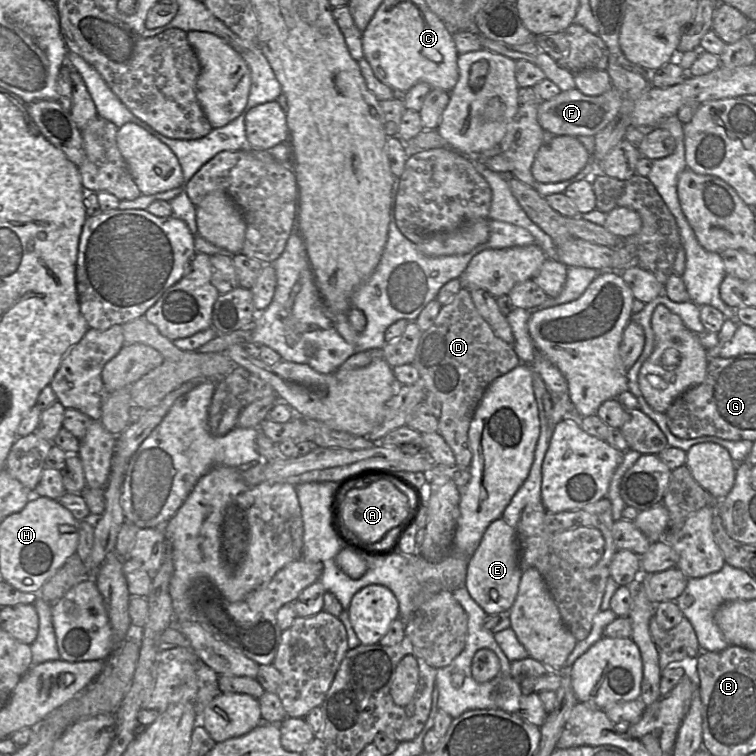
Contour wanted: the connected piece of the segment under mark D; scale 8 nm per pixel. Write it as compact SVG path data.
M465 287L441 307L431 327L422 333L412 364L428 393L433 393L441 402L437 432L451 448L456 465L470 467L469 429L488 386L521 363L513 346L498 337L481 316L471 291Z

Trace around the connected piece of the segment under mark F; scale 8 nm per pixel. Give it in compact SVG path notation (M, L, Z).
M614 87L599 96L588 96L574 88L561 91L550 100L540 101L537 118L544 131L548 131L555 136L595 137L617 116L621 105L620 93Z

